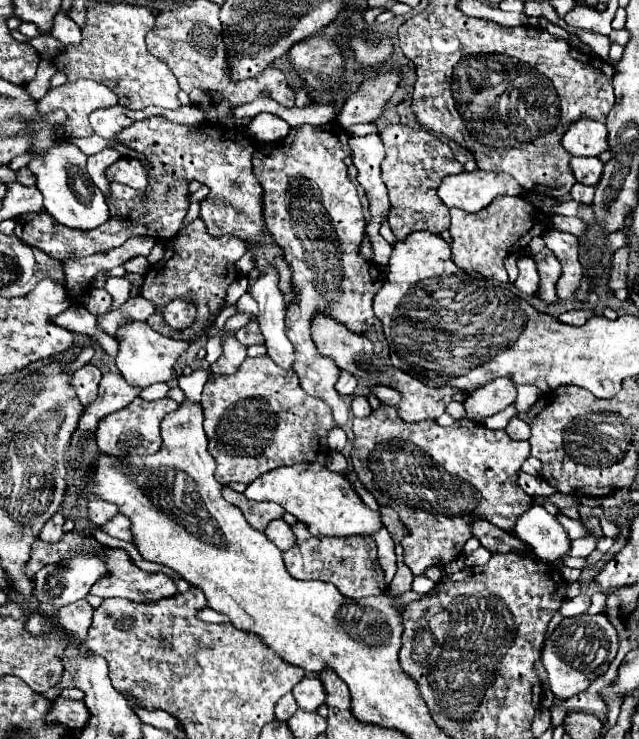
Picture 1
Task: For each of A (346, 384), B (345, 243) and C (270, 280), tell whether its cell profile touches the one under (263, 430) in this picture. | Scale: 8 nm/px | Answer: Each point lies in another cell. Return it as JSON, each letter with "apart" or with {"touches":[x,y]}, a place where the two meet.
{"A":"apart","B":{"touches":[315,397]},"C":{"touches":[277,365]}}

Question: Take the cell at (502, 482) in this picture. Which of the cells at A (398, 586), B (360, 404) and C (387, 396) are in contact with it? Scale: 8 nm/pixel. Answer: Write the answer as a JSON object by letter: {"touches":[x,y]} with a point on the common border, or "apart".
{"A":{"touches":[407,566]},"B":{"touches":[365,415]},"C":{"touches":[387,404]}}

